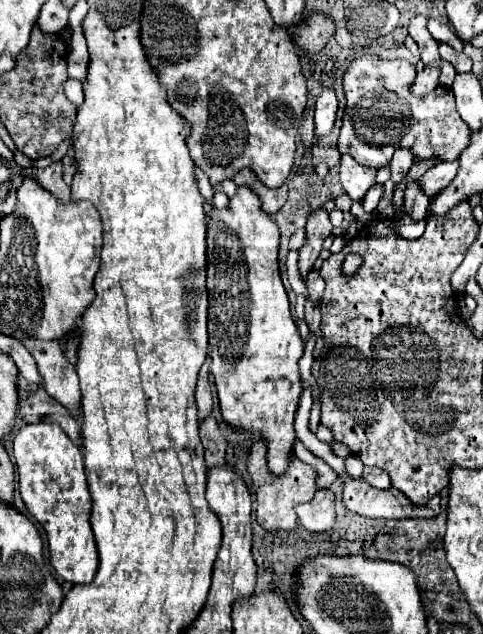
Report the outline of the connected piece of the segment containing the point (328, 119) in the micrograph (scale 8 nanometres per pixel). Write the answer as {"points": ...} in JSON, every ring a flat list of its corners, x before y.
{"points":[[323,89,323,93,317,99,315,105,315,133,317,137,329,135,335,123,335,113,337,113,337,99,333,89]]}

